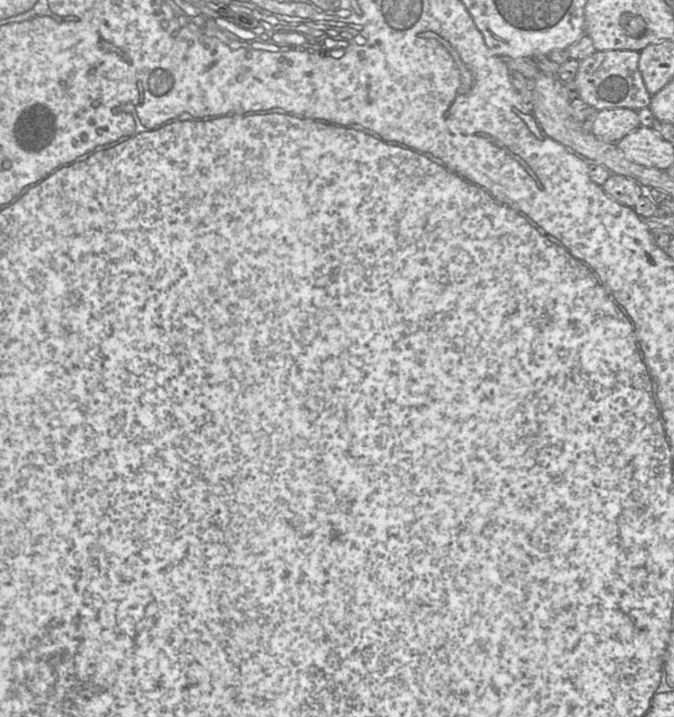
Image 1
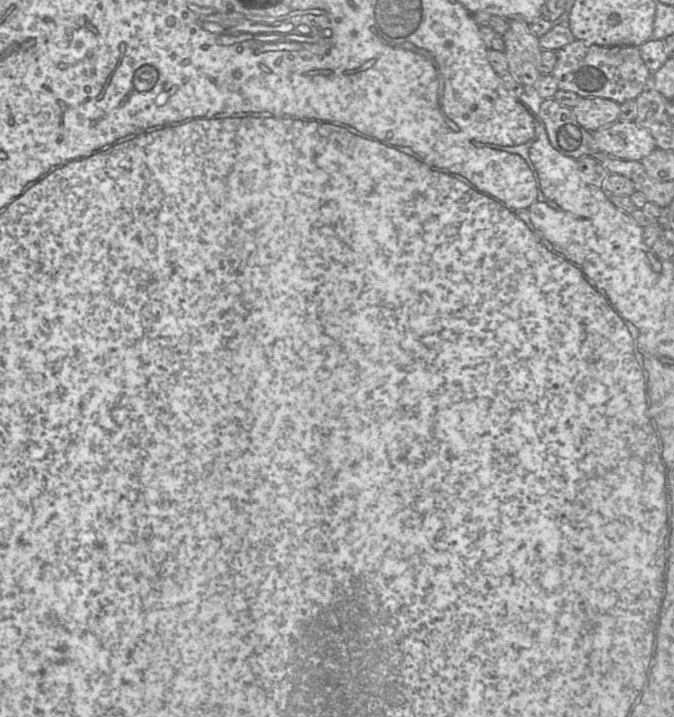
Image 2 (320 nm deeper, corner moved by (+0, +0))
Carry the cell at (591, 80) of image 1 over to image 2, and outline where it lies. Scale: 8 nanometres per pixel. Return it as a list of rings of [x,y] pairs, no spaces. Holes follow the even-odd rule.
[[[575,39],[561,49],[552,51],[556,52],[557,61],[551,75],[556,79],[559,89],[574,92],[581,98],[606,98],[618,104],[628,100],[635,100],[643,91],[648,79],[652,76],[641,57],[639,48],[636,46],[603,47]]]

